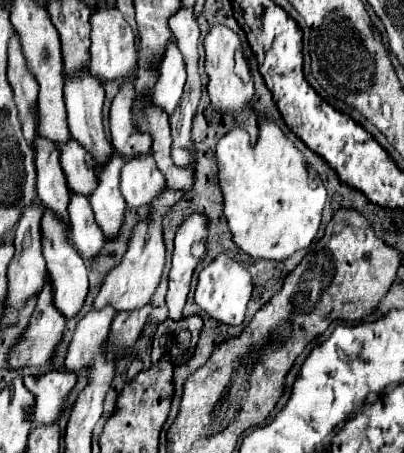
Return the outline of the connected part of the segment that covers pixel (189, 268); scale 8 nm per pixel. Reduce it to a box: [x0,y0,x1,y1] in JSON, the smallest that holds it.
[166,213,208,321]

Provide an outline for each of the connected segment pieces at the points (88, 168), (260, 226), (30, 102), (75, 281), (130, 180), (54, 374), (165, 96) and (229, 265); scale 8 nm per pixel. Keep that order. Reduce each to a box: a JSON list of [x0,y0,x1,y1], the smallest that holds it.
[[60,139,98,199],[216,119,326,261],[8,35,38,149],[42,209,88,319],[120,155,166,209],[24,371,76,427],[154,41,186,115],[194,255,252,327]]

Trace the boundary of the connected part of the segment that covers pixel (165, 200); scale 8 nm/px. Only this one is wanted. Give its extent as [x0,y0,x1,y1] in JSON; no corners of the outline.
[94,189,182,313]

